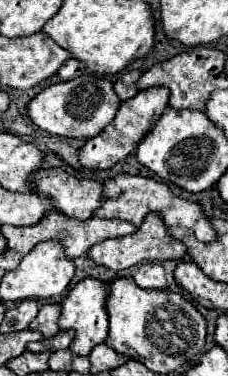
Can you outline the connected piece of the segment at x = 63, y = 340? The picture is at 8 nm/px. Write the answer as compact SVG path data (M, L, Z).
M59 330L49 340L29 342L27 350L31 350L31 352L55 352L55 350L63 350L63 348L69 348L69 344L73 342L73 336L75 336L73 330Z

